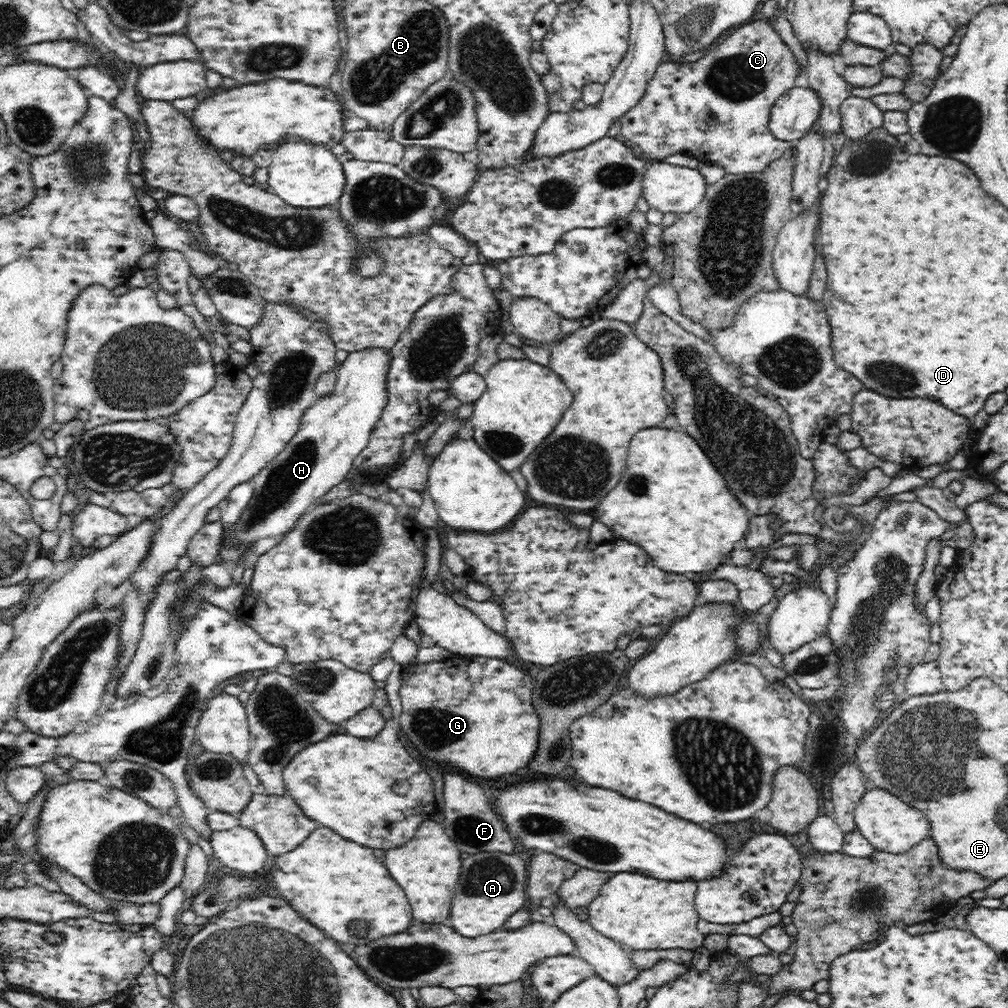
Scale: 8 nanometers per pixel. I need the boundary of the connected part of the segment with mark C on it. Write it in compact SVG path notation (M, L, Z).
M763 18L734 29L724 40L711 46L704 56L691 63L660 63L648 82L640 103L620 120L619 138L627 145L638 146L644 158L662 161L672 154L688 154L699 162L714 162L727 174L765 172L772 160L794 148L792 141L777 140L770 131L772 106L787 90L804 80L804 70L790 48Z

